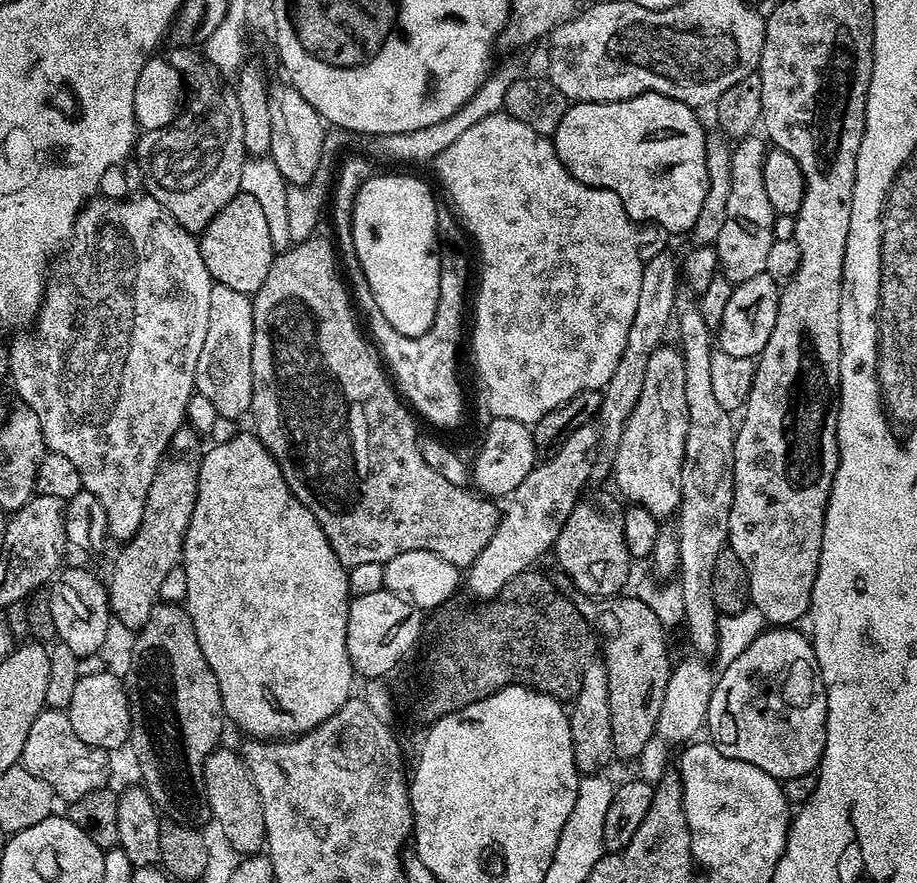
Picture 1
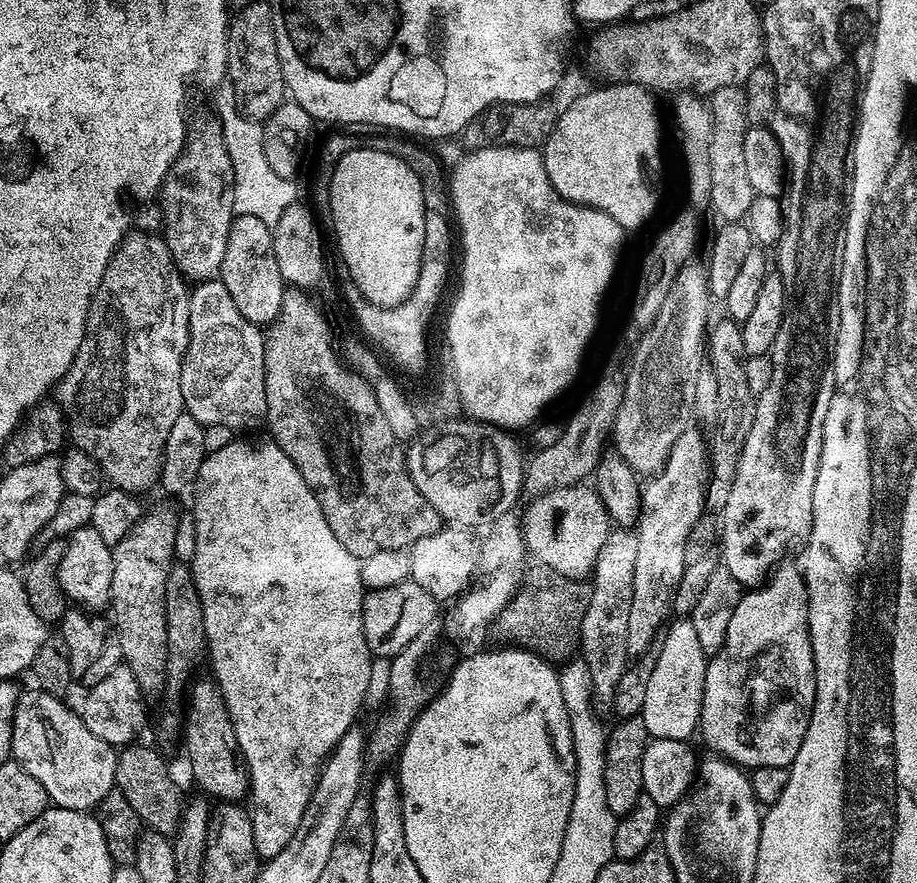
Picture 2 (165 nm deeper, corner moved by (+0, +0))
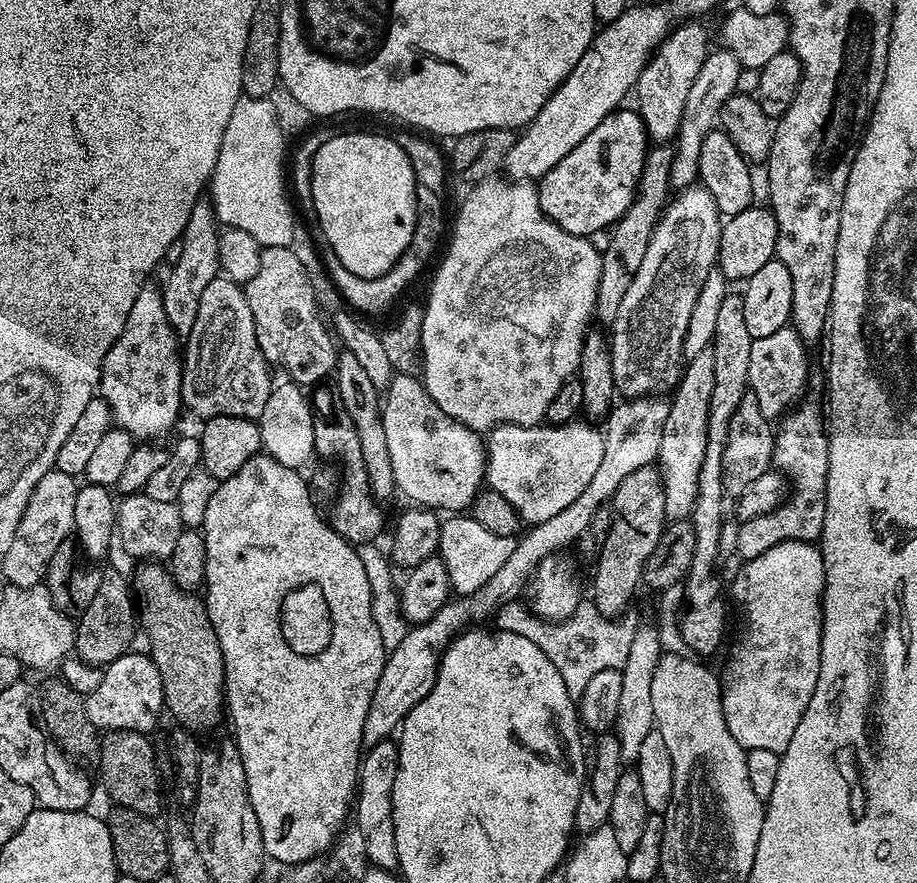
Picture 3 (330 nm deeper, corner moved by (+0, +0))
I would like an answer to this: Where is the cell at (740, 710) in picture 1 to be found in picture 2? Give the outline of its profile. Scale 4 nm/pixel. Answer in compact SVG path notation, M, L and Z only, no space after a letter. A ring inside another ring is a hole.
M785 562L773 571L772 575L758 588L745 591L740 601L732 610L729 626L726 629L725 642L716 654L707 661L705 670L705 694L699 724L699 735L704 735L706 743L712 747L715 755L731 760L733 764L745 769L754 768L786 768L794 762L798 754L798 746L802 746L802 738L806 738L806 726L810 722L810 714L816 697L816 671L814 670L814 654L808 633L808 588L804 584L804 573L792 562Z

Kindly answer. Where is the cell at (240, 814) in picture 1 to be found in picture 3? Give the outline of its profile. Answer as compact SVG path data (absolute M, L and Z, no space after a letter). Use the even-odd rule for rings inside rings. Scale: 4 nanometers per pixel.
M144 562L136 573L131 573L130 584L138 601L138 624L148 635L147 651L152 657L154 666L158 666L158 674L162 674L162 690L164 691L164 707L167 715L176 719L179 727L188 729L193 734L208 732L226 716L226 697L224 694L224 655L218 642L218 634L214 634L214 626L208 617L208 607L199 595L185 588L180 588L168 573L167 567L160 562Z

